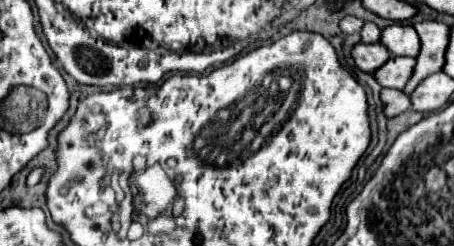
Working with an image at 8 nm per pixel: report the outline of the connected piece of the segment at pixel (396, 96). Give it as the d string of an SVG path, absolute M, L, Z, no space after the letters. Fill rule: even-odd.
M384 88L382 90L382 102L384 102L384 114L388 118L398 116L412 106L410 96L404 94L402 90L394 90L394 88Z

